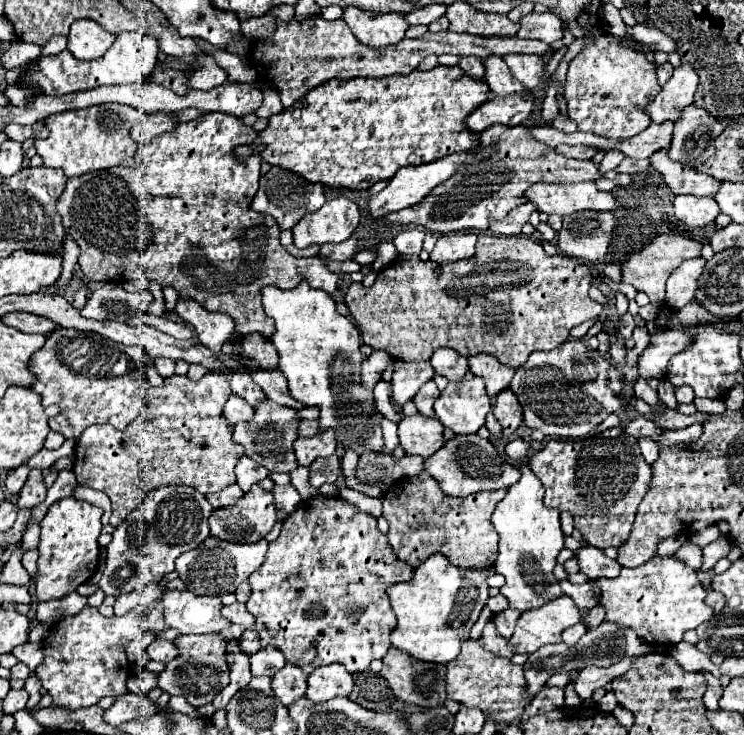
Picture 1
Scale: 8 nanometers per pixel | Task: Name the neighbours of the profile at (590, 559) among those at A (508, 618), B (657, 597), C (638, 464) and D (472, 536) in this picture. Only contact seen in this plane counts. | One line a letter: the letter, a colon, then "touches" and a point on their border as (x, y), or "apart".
A: apart
B: touches (608, 576)
C: touches (595, 546)
D: apart

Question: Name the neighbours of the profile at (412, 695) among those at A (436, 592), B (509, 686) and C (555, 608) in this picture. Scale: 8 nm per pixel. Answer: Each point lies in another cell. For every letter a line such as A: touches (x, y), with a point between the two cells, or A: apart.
A: touches (415, 657)
B: touches (445, 681)
C: apart

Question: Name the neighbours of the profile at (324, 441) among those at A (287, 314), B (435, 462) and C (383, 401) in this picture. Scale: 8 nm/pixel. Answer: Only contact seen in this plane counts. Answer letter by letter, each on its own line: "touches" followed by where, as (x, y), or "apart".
A: touches (331, 428)
B: apart
C: apart

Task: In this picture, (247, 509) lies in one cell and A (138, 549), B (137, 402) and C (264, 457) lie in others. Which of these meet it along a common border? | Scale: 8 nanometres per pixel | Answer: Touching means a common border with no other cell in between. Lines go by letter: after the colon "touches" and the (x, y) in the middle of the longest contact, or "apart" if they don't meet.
A: touches (208, 522)
B: apart
C: apart

